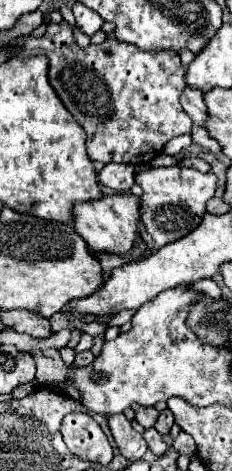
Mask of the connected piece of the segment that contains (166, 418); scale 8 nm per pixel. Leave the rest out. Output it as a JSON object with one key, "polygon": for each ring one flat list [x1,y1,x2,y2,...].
{"polygon":[[166,409,166,411,162,411,160,413,160,417,158,417,158,421,156,421,156,429,158,429,158,433,160,435,168,435,170,433,170,429,172,429,172,425,174,425,174,415]]}

